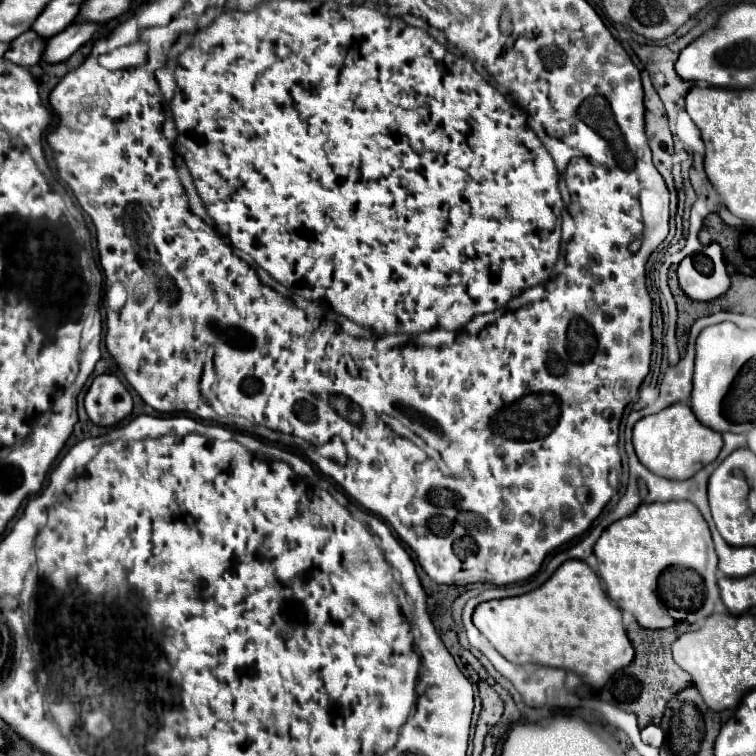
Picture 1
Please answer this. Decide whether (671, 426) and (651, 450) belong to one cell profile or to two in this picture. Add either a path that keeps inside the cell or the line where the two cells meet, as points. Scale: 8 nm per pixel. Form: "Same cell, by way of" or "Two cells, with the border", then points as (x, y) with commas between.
Same cell, by way of (655, 436)

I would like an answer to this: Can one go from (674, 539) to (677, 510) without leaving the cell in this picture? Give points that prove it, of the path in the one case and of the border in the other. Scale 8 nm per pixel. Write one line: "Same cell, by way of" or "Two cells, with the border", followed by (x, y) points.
Same cell, by way of (673, 525)

